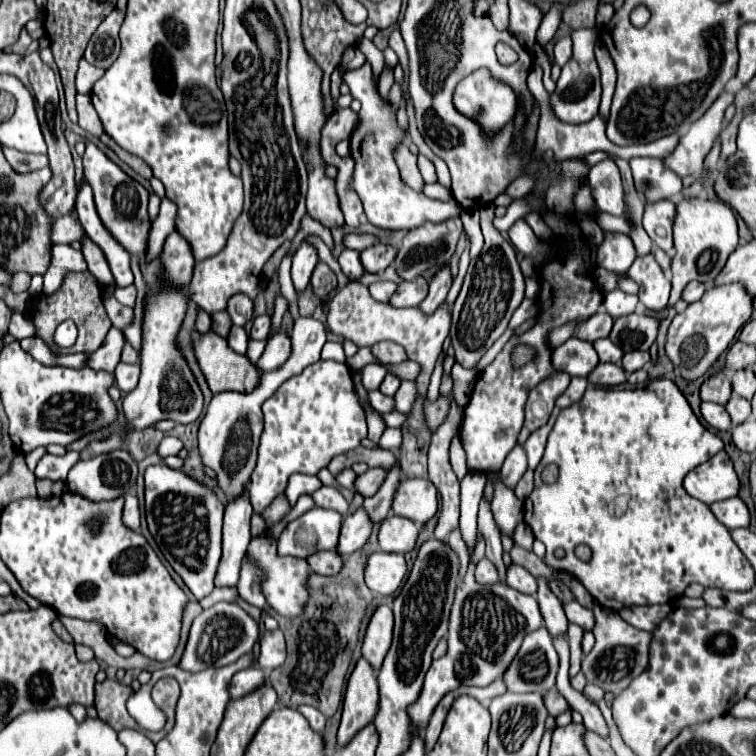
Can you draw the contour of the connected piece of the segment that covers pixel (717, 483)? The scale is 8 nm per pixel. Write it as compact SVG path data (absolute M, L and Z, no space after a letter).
M726 451L716 453L710 461L698 465L684 479L684 489L706 505L738 495L738 475Z

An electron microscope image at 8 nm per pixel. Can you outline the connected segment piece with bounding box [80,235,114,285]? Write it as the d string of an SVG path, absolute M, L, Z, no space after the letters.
M86 235L80 239L80 245L82 245L82 253L86 257L86 263L88 263L88 269L92 271L92 275L102 283L102 285L110 285L114 283L112 281L112 273L110 273L110 267L108 267L108 261L102 253L102 249L90 241Z

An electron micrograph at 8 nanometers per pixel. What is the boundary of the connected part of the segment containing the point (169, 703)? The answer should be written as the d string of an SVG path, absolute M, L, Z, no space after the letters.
M163 678L159 680L153 688L153 700L165 713L167 718L166 725L158 733L142 731L154 743L158 743L162 737L166 737L166 733L170 733L175 723L175 707L180 696L180 686L175 679L167 679Z

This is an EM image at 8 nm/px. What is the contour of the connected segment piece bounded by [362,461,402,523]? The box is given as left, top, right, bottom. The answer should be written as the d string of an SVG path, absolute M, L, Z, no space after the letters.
M396 461L396 465L388 471L386 481L382 483L380 491L374 497L366 497L364 499L364 509L368 509L368 515L372 517L374 523L380 523L392 509L392 499L396 495L396 487L400 485L402 479L402 469L400 469L400 461Z

